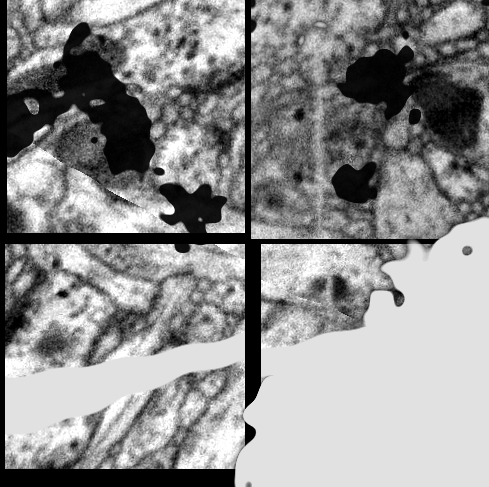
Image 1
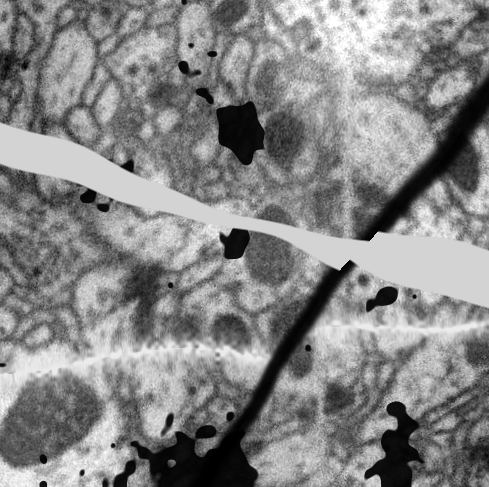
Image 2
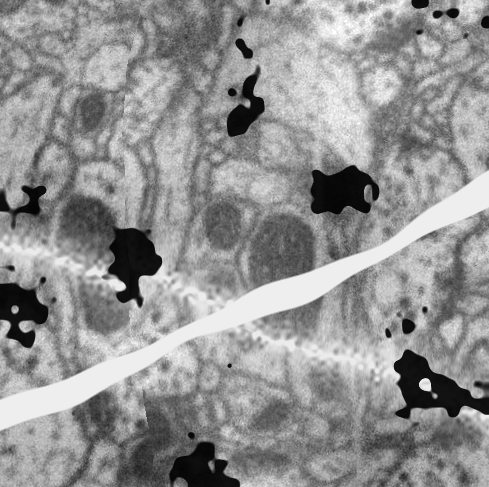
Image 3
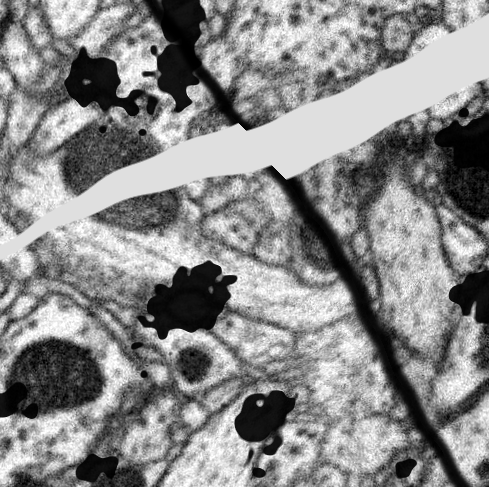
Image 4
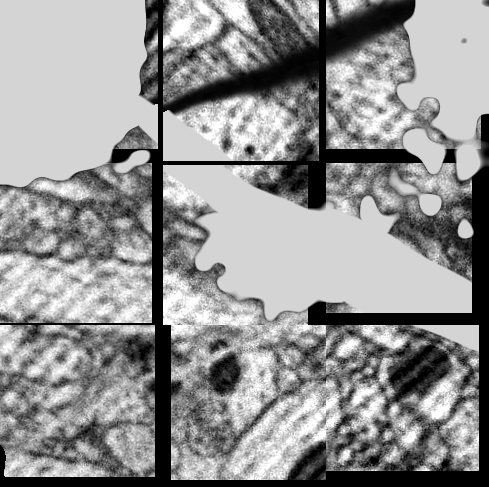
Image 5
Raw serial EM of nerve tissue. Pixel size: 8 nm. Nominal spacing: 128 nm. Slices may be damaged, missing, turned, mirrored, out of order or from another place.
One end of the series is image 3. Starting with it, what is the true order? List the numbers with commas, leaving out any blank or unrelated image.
3, 2, 4, 1, 5

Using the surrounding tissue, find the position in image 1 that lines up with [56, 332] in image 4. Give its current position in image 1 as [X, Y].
[66, 306]

